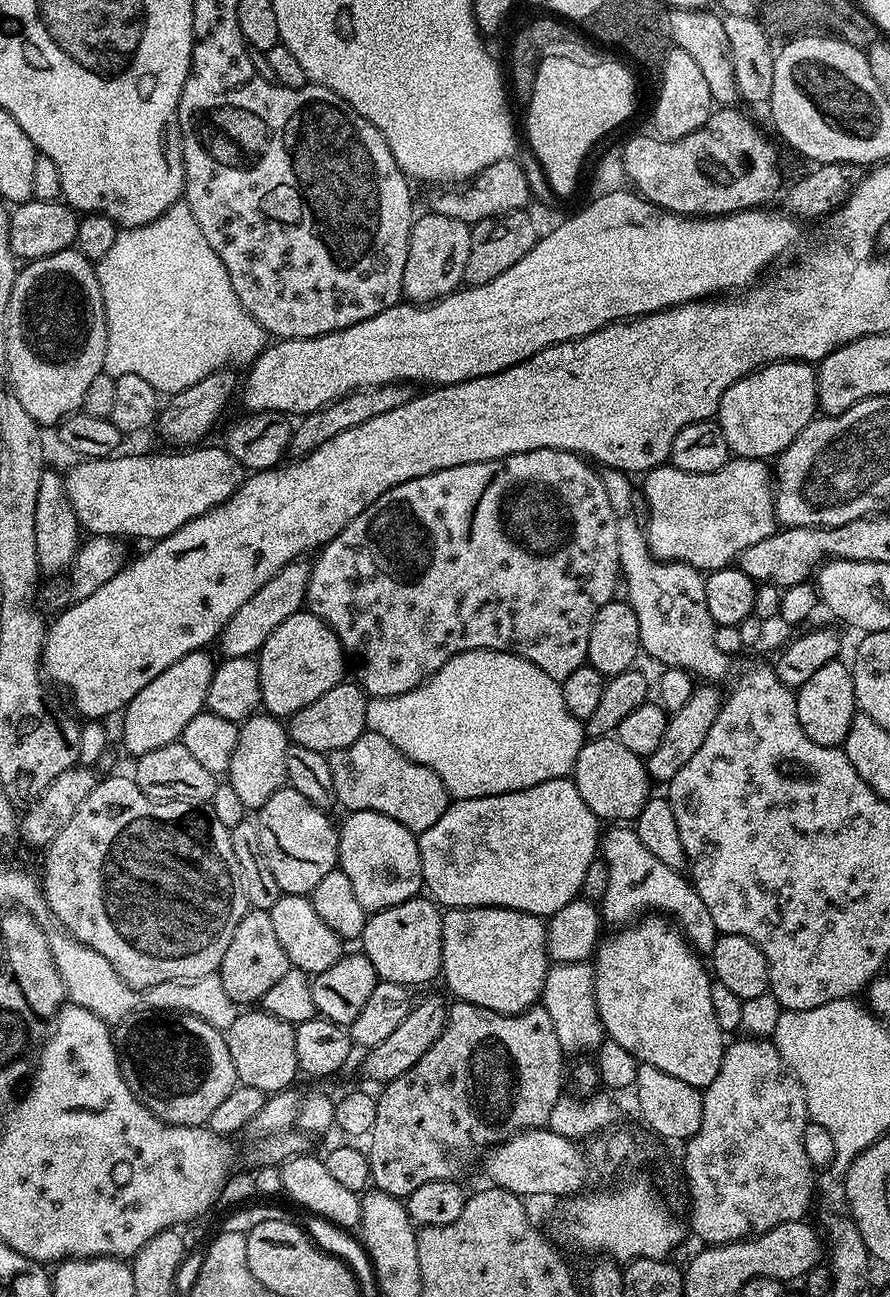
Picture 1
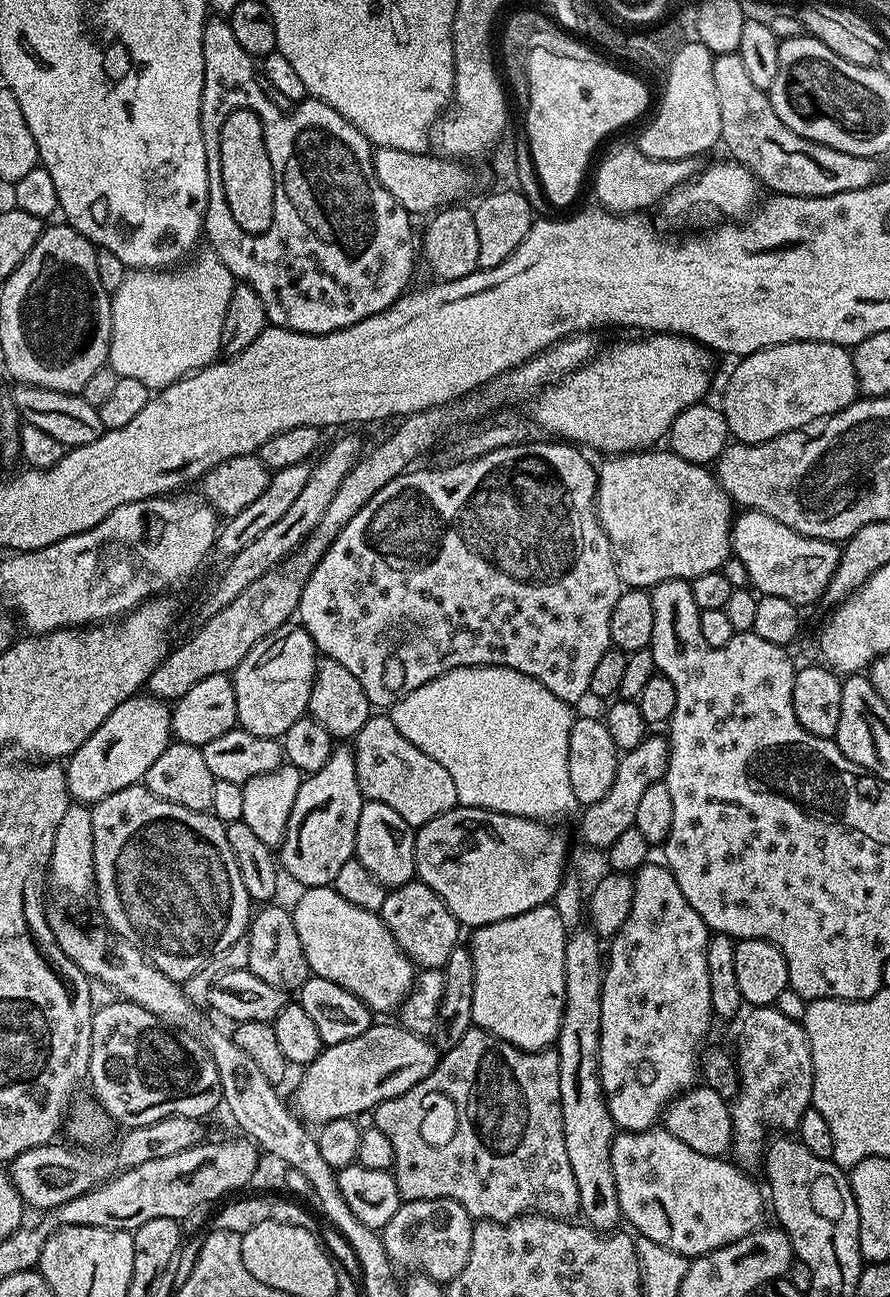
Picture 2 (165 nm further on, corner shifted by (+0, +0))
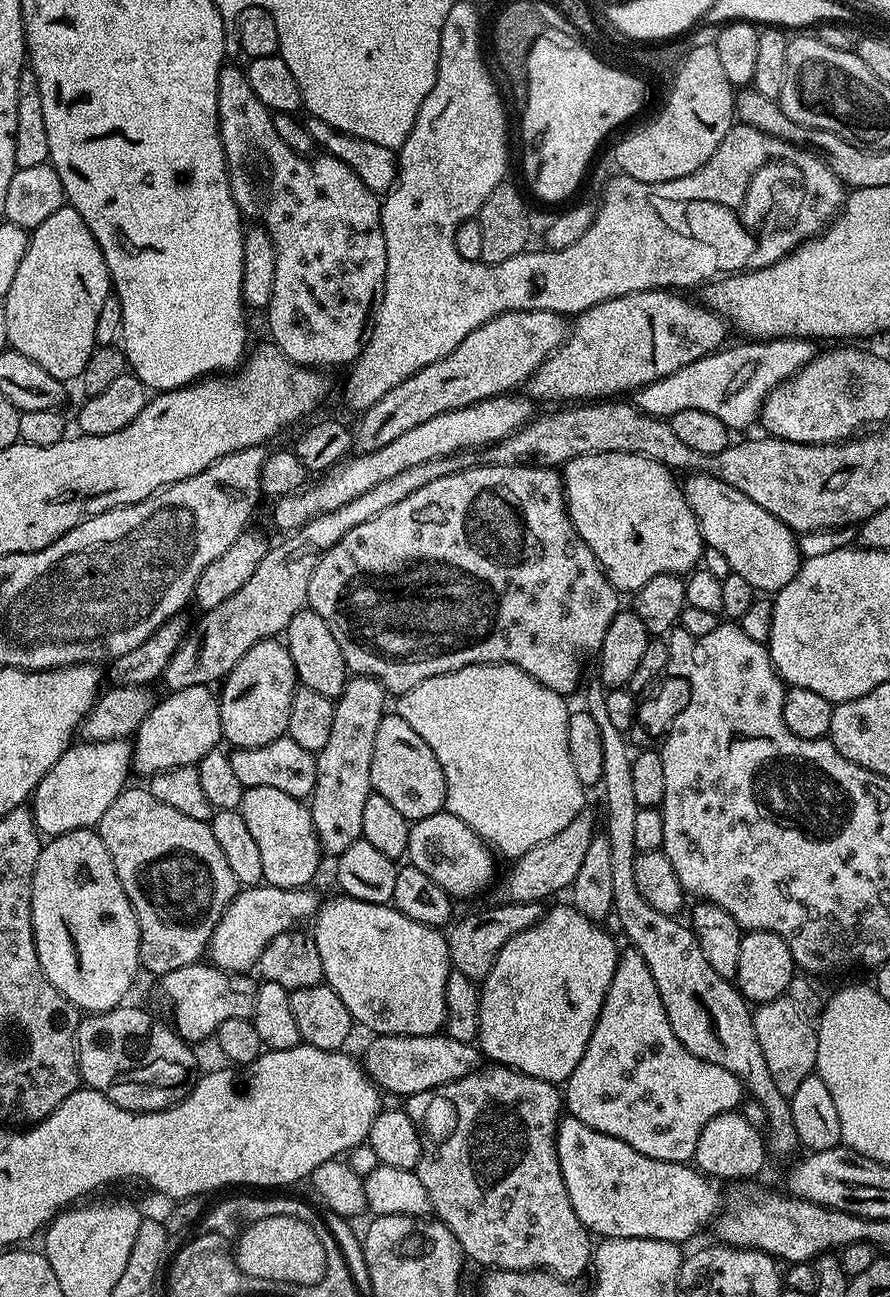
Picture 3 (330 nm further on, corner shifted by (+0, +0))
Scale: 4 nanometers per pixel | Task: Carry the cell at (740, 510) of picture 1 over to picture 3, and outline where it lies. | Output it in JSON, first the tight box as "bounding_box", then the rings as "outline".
{"bounding_box":[562,452,706,594],"outline":[[[599,452],[568,461],[562,468],[564,505],[578,530],[582,542],[594,550],[600,569],[621,593],[634,594],[650,578],[658,574],[688,574],[701,563],[706,547],[698,522],[684,497],[681,481],[675,480],[673,469],[657,460],[629,452]]]}

